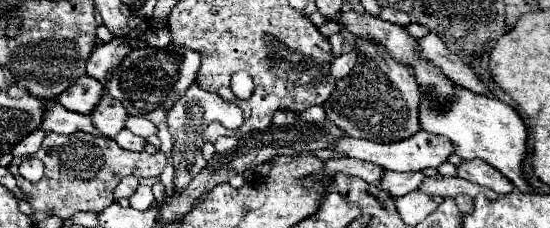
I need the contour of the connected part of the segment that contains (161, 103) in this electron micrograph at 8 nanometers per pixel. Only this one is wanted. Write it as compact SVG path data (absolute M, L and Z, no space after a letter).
M150 45L134 47L118 67L114 79L108 83L108 93L114 99L120 99L120 103L130 115L148 117L152 123L156 123L161 141L160 150L168 157L172 157L174 142L168 133L166 113L172 107L172 103L176 103L186 93L188 85L194 83L198 67L200 67L200 55L192 49L182 49L176 45L168 45L164 49Z

